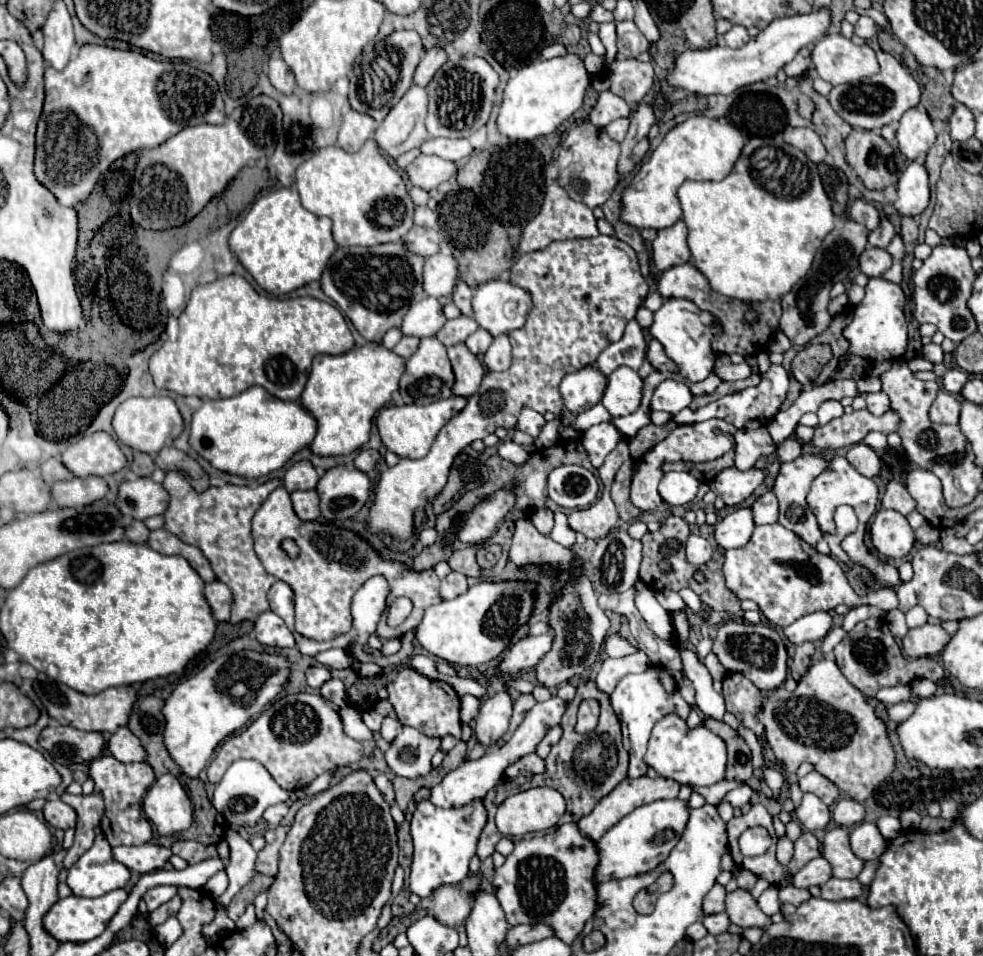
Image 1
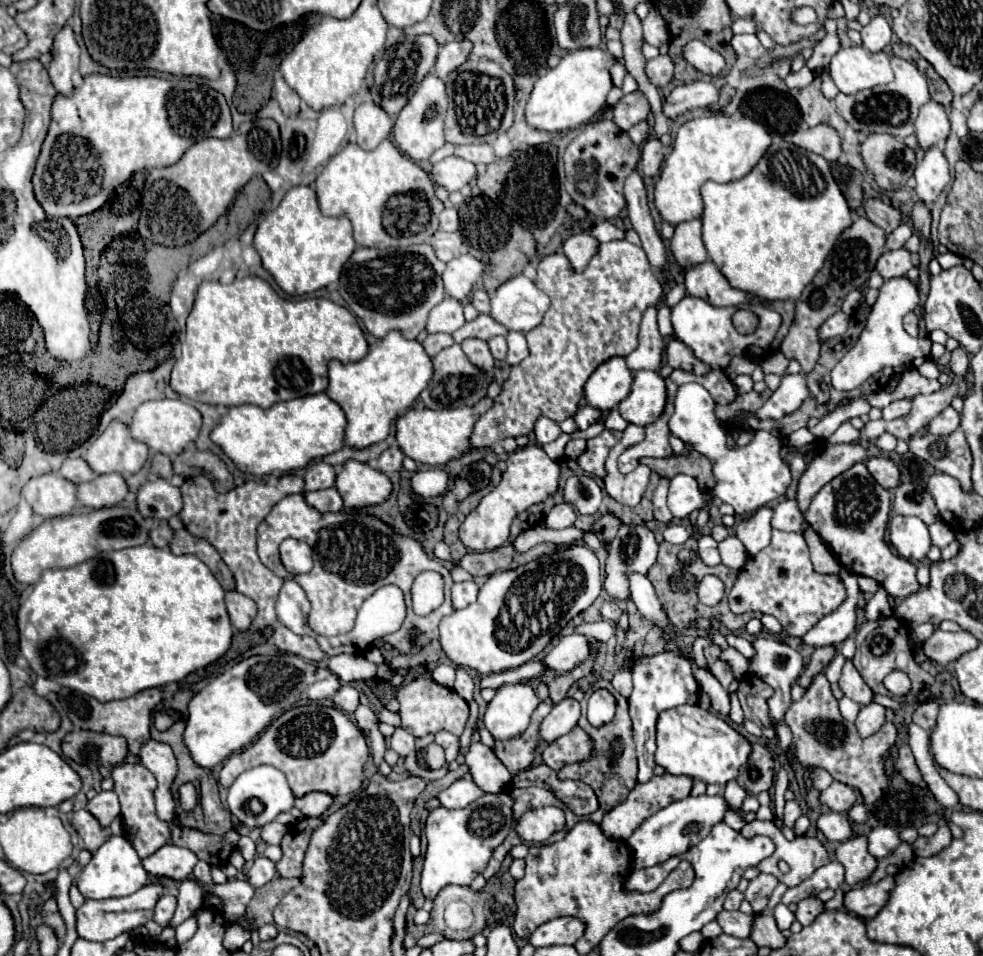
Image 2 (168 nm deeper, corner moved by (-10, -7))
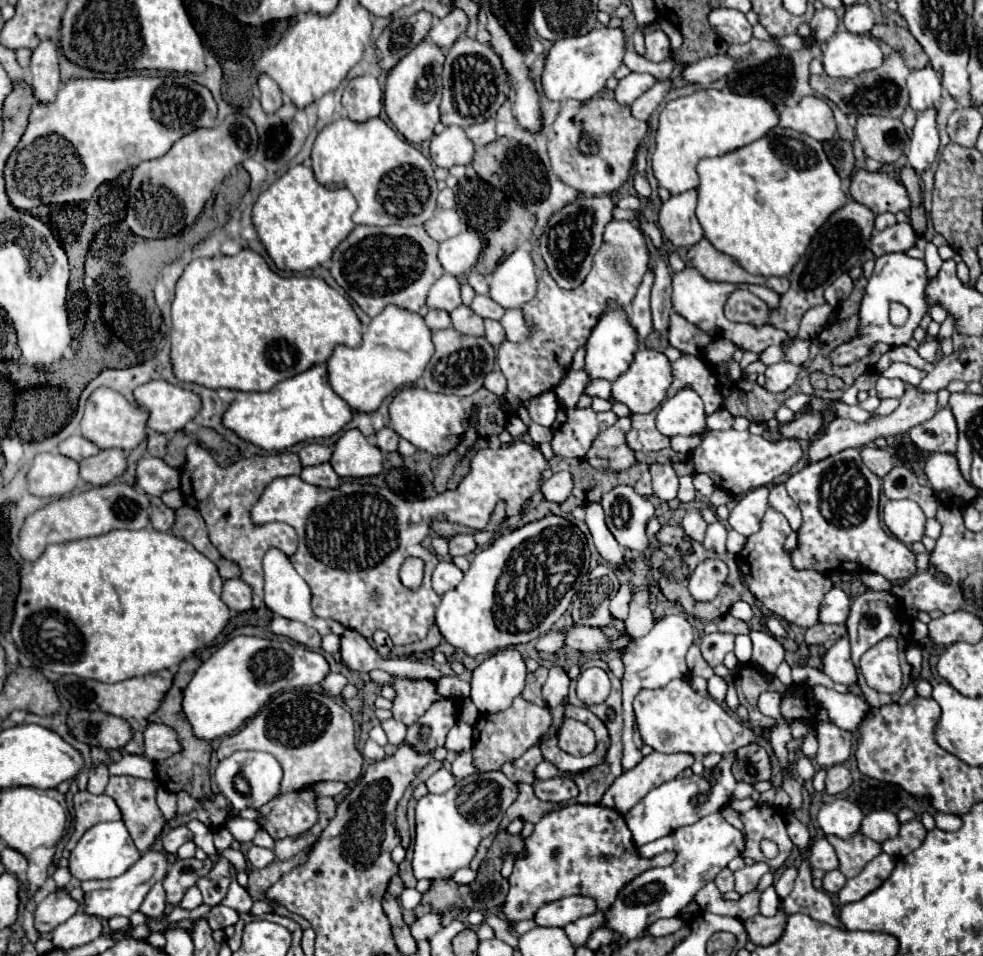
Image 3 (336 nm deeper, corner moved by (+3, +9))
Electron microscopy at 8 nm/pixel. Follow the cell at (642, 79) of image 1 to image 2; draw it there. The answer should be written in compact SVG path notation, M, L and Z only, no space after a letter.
M660 54L658 58L654 58L654 60L648 60L648 64L646 64L646 74L648 74L648 78L658 86L658 88L664 88L670 80L672 80L672 76L674 76L674 62L672 62L672 58L668 56L668 54Z

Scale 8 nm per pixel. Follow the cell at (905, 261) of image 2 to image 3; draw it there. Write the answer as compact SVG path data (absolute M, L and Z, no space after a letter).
M903 222L885 228L883 232L877 232L871 238L869 248L875 256L883 256L891 252L907 252L911 246L915 246L915 242L917 242L917 234L913 232L909 222Z

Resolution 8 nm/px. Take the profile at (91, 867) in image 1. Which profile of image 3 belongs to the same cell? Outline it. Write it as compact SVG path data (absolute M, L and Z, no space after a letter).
M101 822L89 828L69 856L71 876L77 880L105 880L121 876L139 860L139 852L125 828L123 822Z

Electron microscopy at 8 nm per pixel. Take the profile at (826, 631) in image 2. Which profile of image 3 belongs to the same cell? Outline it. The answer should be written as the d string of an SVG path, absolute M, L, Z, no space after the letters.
M833 586L823 596L823 604L819 606L819 622L821 624L843 624L849 616L849 606L851 606L849 596L839 586Z

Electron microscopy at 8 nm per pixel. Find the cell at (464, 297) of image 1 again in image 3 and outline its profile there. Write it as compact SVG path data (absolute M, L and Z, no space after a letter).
M477 272L467 274L467 284L469 284L477 294L487 294L487 290L489 290L485 276L481 276L481 274L477 274Z

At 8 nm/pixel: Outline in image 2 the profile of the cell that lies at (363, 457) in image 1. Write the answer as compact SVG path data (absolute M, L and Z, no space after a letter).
M394 444L394 446L390 446L388 450L384 450L380 454L380 458L378 458L378 470L384 472L384 474L392 474L392 472L396 472L396 470L402 468L402 460L404 460L404 454Z

